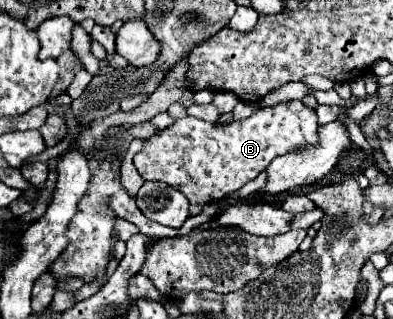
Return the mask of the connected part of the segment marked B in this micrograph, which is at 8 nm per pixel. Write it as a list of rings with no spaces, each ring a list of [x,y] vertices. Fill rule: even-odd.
[[[284,101],[262,107],[248,119],[234,121],[228,127],[184,117],[164,129],[162,135],[150,137],[144,149],[134,155],[134,167],[146,181],[156,179],[180,189],[192,205],[212,203],[212,199],[218,201],[228,193],[236,193],[266,169],[274,157],[308,143],[318,143],[316,129],[316,113],[302,101]]]

